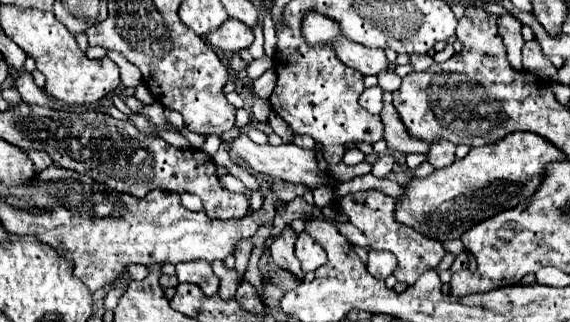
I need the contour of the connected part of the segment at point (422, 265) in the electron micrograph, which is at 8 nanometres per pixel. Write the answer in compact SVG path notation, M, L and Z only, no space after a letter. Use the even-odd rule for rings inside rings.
M377 189L351 193L351 195L341 197L339 211L345 213L349 217L349 221L359 231L363 231L363 235L367 237L367 241L369 241L369 245L373 249L385 249L385 251L391 251L397 257L399 263L397 263L397 269L395 269L395 277L401 283L413 285L419 279L419 275L423 275L429 269L435 269L439 265L439 261L443 259L443 255L445 255L445 249L443 249L443 245L439 241L427 239L425 235L419 235L415 229L397 223L395 217L393 217L395 199L383 195Z

